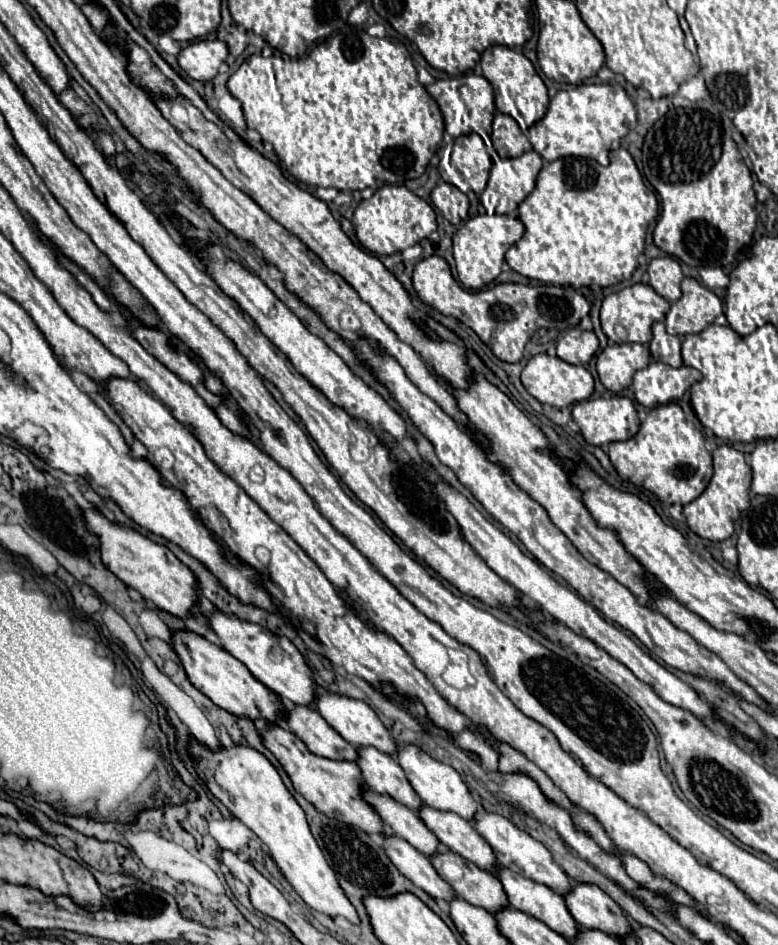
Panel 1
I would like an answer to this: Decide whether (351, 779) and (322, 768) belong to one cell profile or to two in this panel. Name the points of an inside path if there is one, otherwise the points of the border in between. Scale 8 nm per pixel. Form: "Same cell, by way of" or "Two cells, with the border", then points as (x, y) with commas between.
Same cell, by way of (337, 771)

